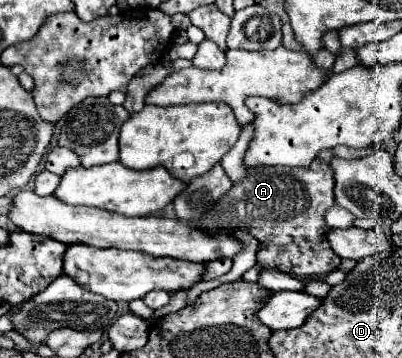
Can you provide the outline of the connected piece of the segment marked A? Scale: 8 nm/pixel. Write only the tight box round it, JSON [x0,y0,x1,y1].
[192,159,342,275]

